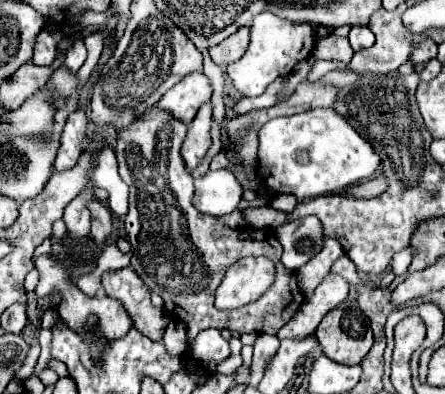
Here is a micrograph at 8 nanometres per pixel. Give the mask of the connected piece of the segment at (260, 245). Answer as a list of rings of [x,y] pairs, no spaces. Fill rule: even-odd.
[[[151,108],[145,118],[139,118],[135,124],[119,132],[115,154],[119,160],[119,174],[123,182],[129,186],[129,212],[125,216],[125,228],[131,242],[131,268],[141,276],[141,280],[157,292],[165,300],[165,312],[171,320],[181,322],[185,326],[189,342],[193,342],[195,334],[199,334],[205,328],[227,328],[233,330],[233,334],[269,334],[277,333],[277,330],[287,324],[297,308],[305,302],[305,296],[299,290],[297,274],[289,272],[285,266],[281,266],[281,244],[275,236],[275,230],[263,228],[229,228],[219,218],[211,218],[205,214],[199,214],[193,206],[193,178],[181,158],[181,142],[185,138],[187,126],[173,118],[171,114]],[[243,256],[267,256],[277,264],[277,278],[273,285],[261,298],[255,302],[237,308],[237,310],[217,310],[213,306],[215,290],[223,280],[223,274],[227,266],[235,264]]]

